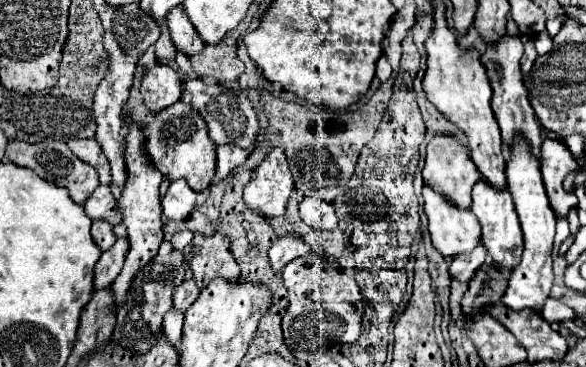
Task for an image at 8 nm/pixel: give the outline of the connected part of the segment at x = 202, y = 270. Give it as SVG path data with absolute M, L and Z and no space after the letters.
M200 233L194 235L192 247L198 249L198 253L190 261L190 269L196 277L196 285L204 289L208 281L216 277L224 277L226 281L236 281L240 275L240 267L236 265L228 239L224 235L212 235L204 237Z

